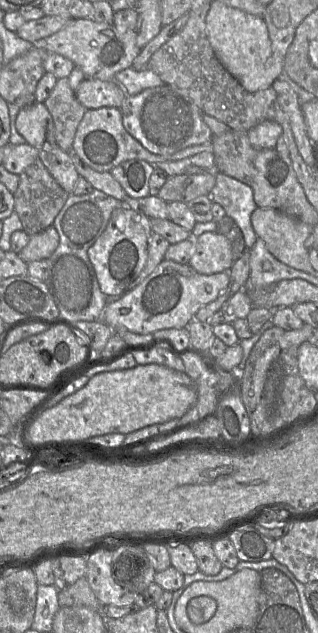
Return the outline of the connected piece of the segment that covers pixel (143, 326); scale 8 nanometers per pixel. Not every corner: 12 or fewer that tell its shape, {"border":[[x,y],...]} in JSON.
{"border":[[163,259],[109,298],[102,321],[152,334],[186,328],[228,286]]}

